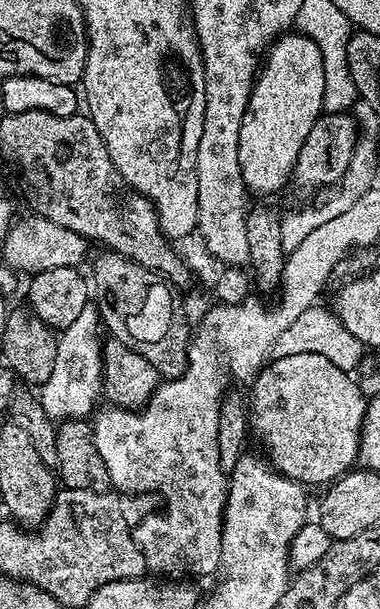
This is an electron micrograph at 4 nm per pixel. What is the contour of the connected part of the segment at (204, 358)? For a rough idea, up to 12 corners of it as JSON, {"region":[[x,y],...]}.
{"region":[[216,355],[91,422],[108,480],[161,493],[144,564],[217,572],[226,473]]}

